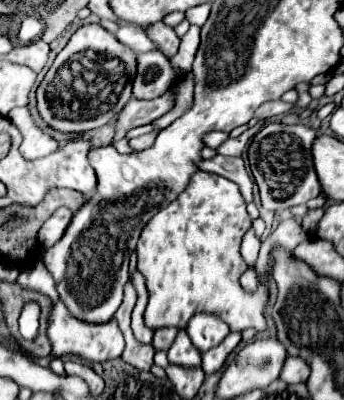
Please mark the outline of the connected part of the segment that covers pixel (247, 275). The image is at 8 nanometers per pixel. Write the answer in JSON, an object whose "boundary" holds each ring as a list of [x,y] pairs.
{"boundary":[[[247,269],[240,278],[241,287],[248,292],[254,292],[258,287],[257,274],[254,269]]]}

